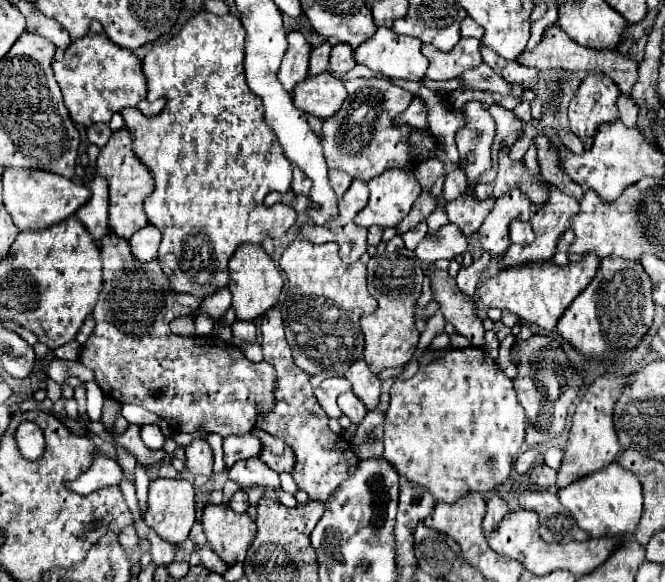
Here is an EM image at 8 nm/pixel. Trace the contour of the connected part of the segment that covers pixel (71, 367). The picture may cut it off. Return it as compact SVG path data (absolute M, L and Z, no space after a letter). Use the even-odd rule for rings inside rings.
M54 359L50 365L48 365L48 377L54 379L56 383L64 385L66 377L68 375L76 375L80 377L82 381L94 381L94 371L84 367L80 361L62 361L62 359Z

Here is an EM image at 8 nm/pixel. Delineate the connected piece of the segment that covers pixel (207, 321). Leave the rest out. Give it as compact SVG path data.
M198 317L194 321L194 327L196 327L196 335L212 335L214 321L210 317Z

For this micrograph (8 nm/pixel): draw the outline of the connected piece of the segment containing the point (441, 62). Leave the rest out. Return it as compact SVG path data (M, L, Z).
M462 37L458 45L442 53L434 49L434 45L422 45L422 55L430 61L426 77L434 81L448 81L458 75L462 75L468 69L474 69L482 63L480 57L480 41L478 39L466 39Z

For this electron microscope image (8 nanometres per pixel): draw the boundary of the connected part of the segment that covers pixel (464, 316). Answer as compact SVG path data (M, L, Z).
M430 269L434 299L440 303L440 309L448 323L456 327L456 331L472 341L472 345L484 345L484 327L482 319L476 315L476 303L472 297L466 297L456 281L448 275L448 271Z

